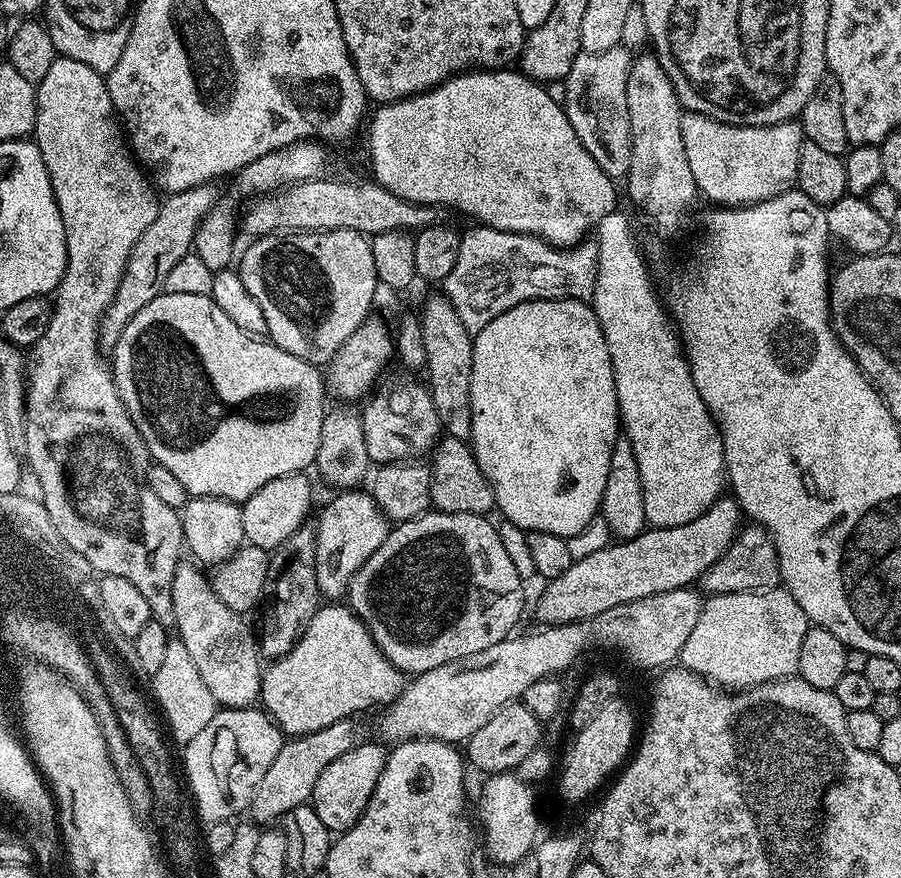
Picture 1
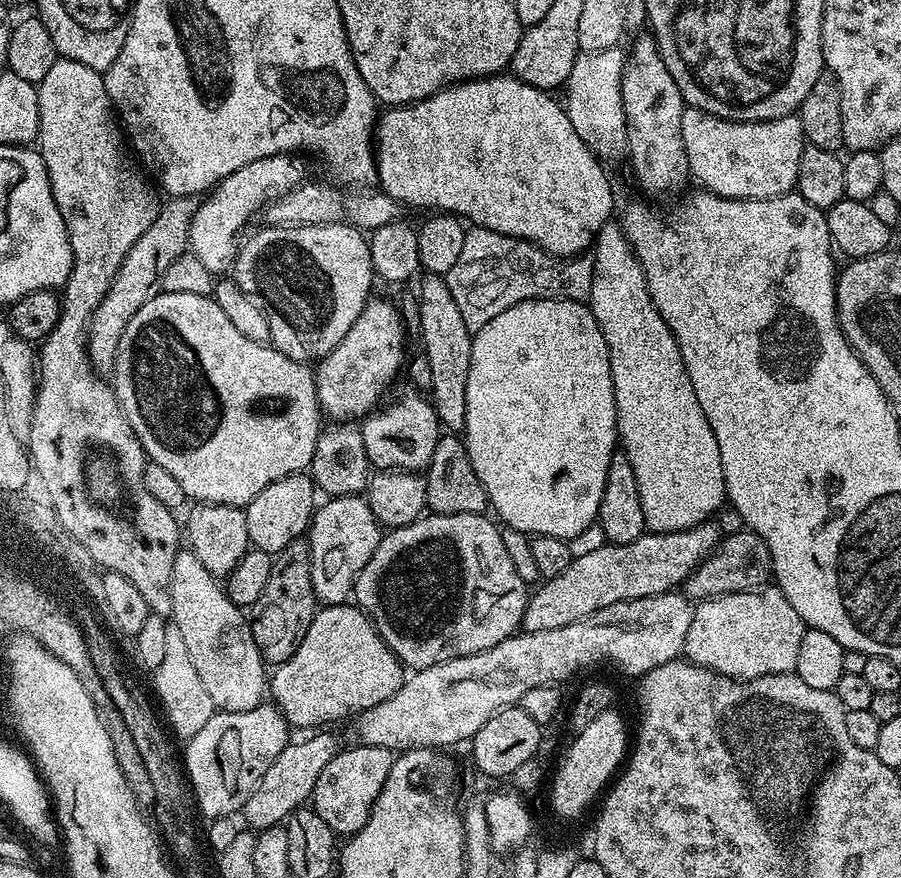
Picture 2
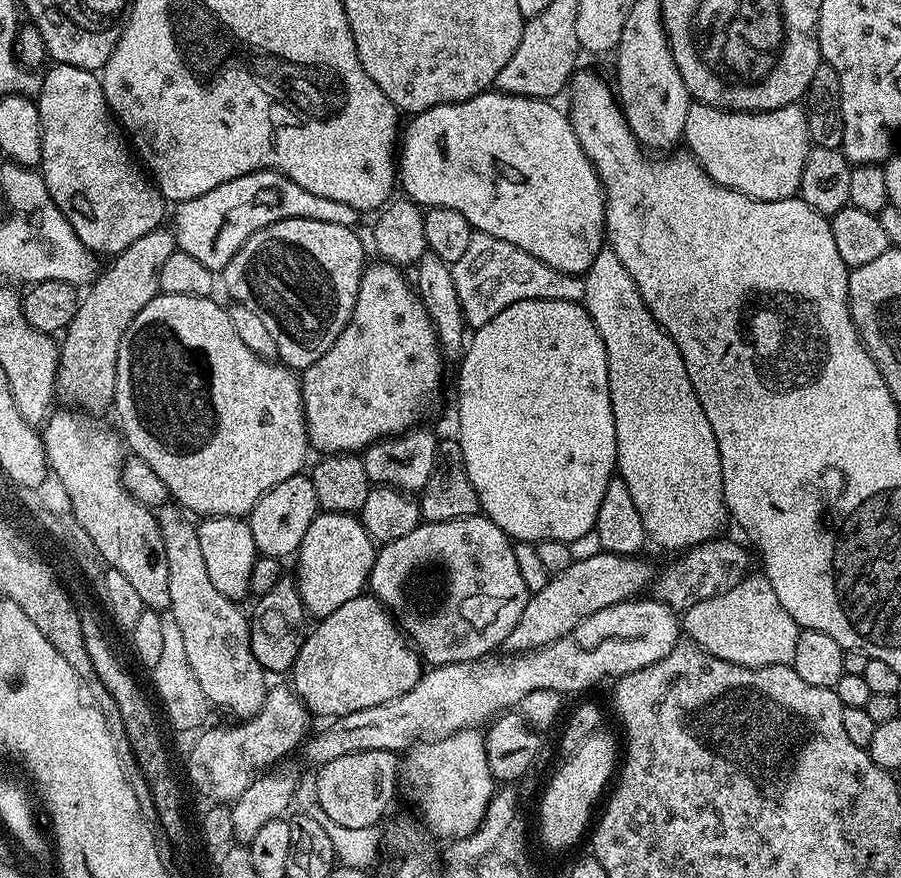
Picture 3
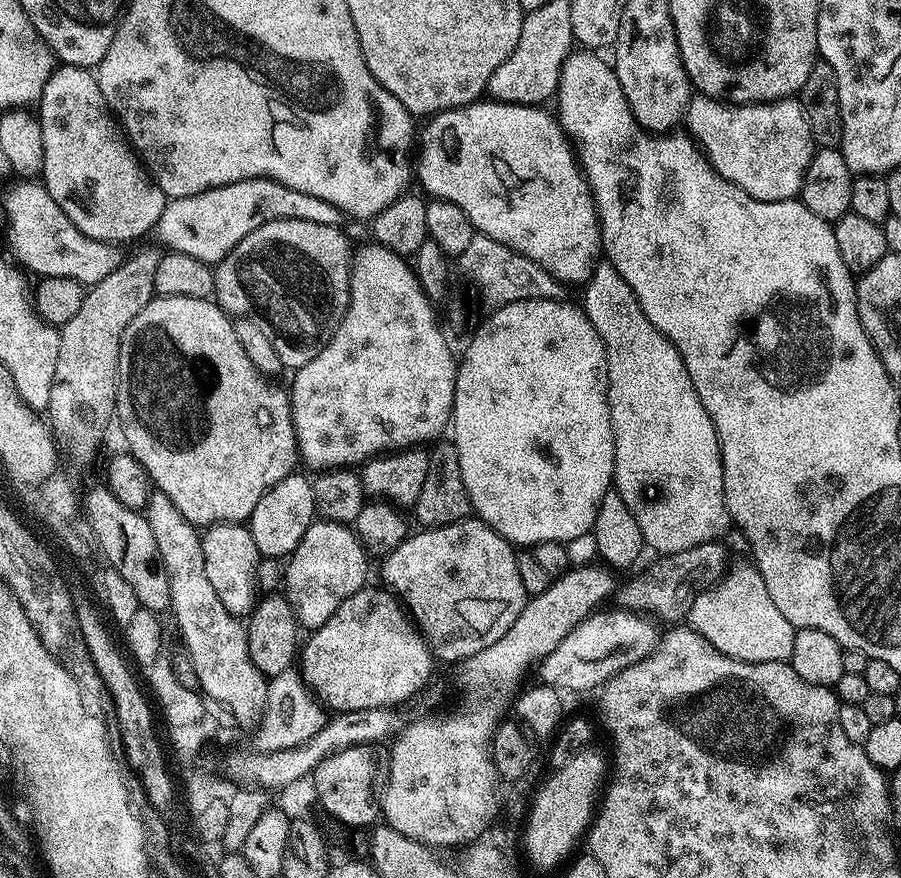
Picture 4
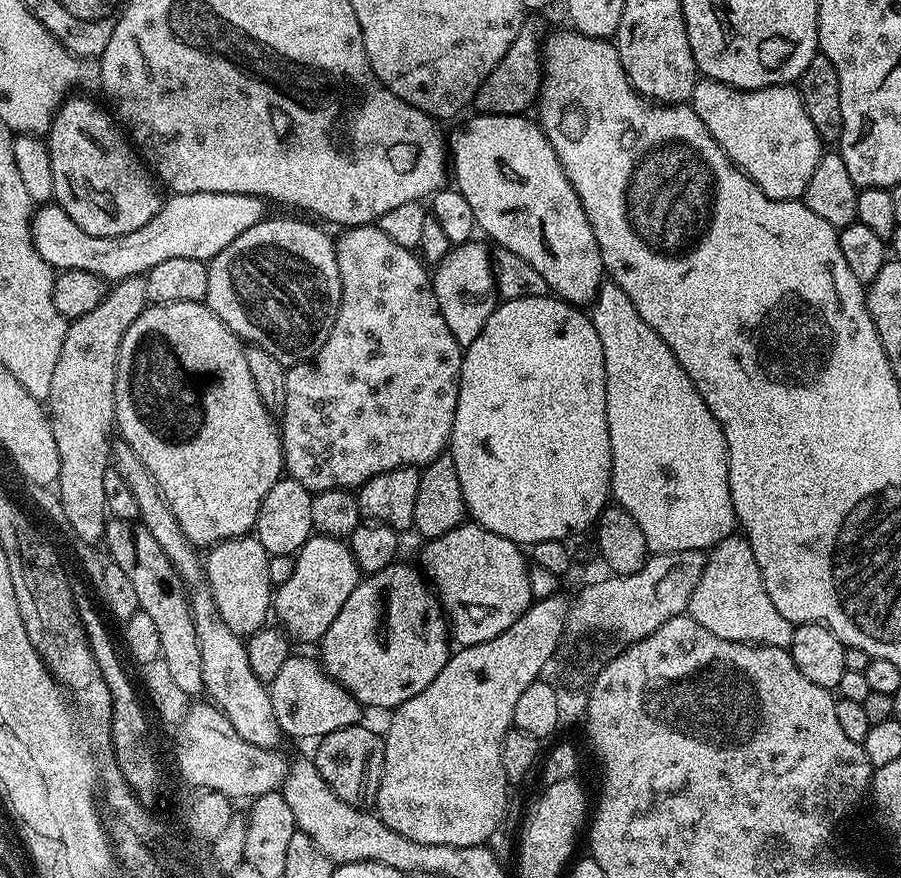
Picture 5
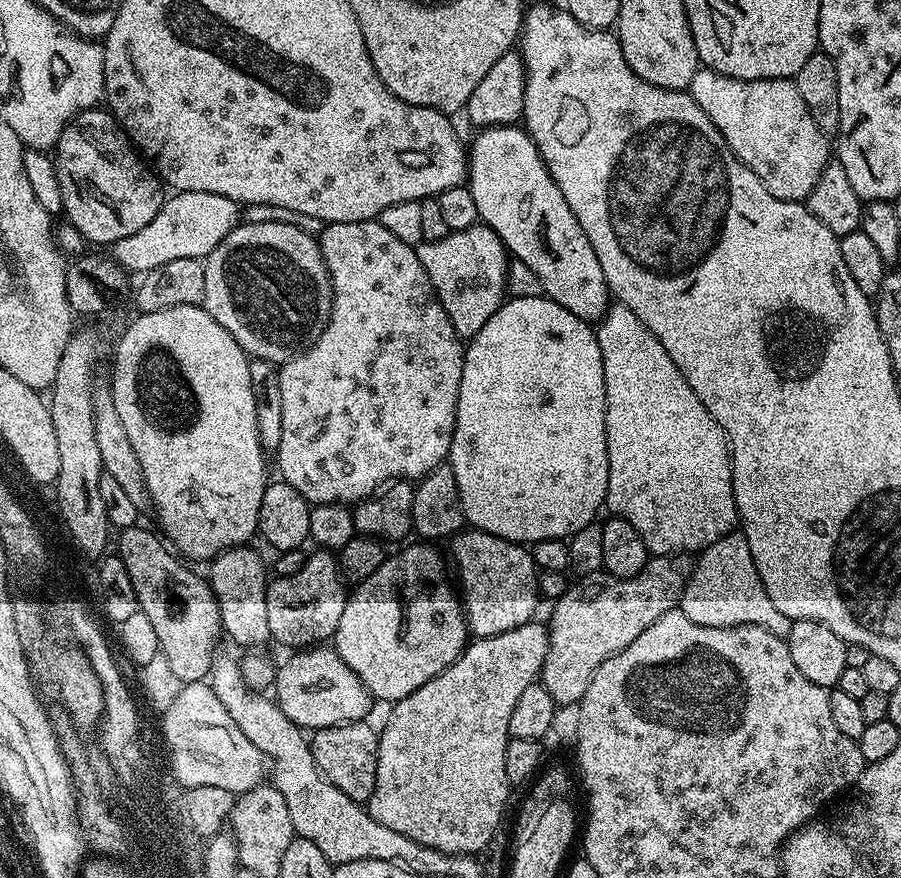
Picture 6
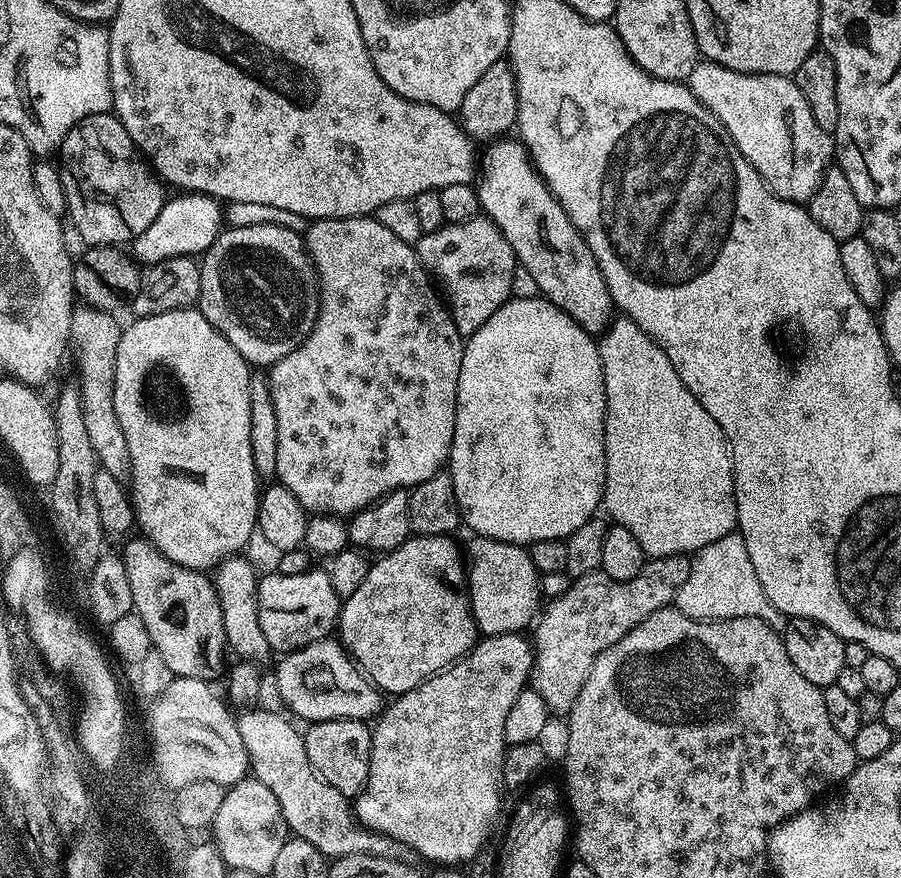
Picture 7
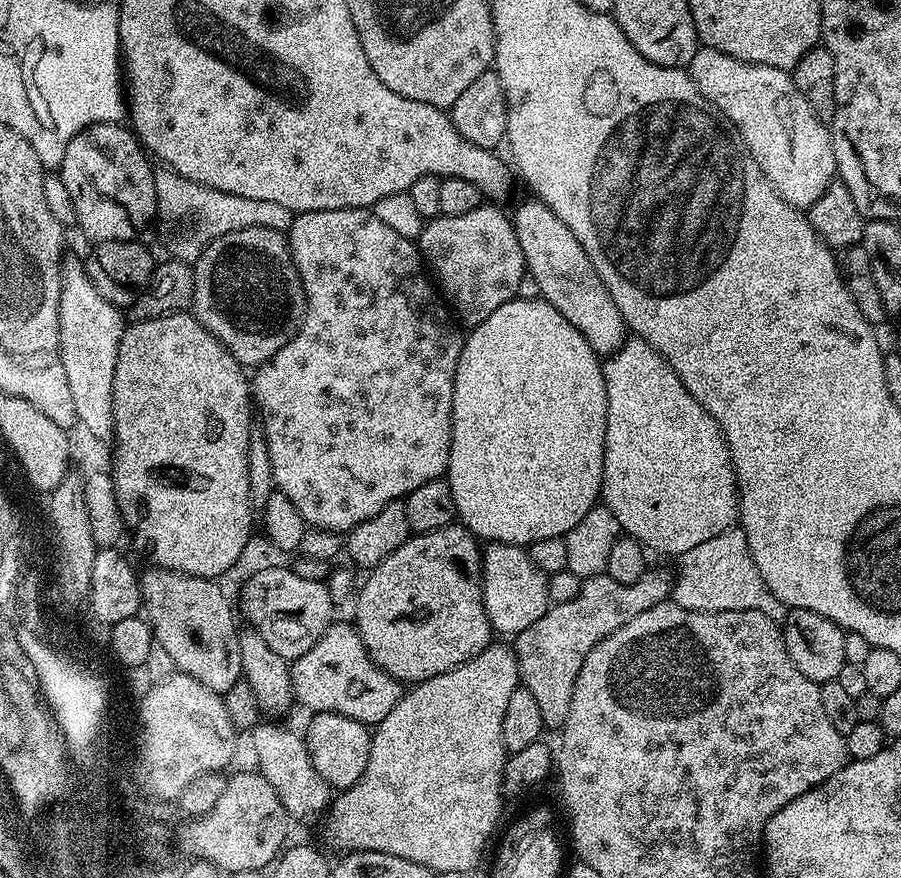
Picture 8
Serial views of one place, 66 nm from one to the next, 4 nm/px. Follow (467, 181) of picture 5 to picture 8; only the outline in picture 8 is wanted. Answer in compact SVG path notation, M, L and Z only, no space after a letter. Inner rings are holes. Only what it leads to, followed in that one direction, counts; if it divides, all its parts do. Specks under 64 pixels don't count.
M535 198L528 199L522 201L517 206L516 213L511 213L510 216L518 238L518 246L522 246L527 275L534 277L538 282L540 296L548 300L550 306L554 306L554 310L558 310L558 314L562 314L562 318L566 318L566 322L570 322L570 326L574 326L582 334L582 338L586 338L586 342L590 342L597 356L612 356L624 345L626 325L618 306L614 306L614 298L610 298L610 290L606 290L602 278L598 278L598 270L594 270L586 250L582 250L582 242L574 238L570 226L566 226L566 222L562 222L562 218L558 218L558 214L550 210L550 206Z

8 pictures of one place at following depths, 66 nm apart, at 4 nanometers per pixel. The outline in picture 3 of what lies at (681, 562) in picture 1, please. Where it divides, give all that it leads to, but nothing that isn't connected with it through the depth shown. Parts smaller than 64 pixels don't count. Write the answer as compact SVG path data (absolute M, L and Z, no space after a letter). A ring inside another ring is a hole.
M601 550L600 552L594 554L592 558L586 558L585 561L572 561L572 565L564 571L560 576L553 576L549 579L547 586L545 586L542 590L538 590L536 593L529 595L528 597L528 605L526 606L526 610L522 610L522 618L518 618L518 622L514 626L514 630L509 634L508 639L506 641L507 647L512 647L512 650L531 650L534 648L545 648L548 644L553 644L558 638L562 638L566 634L570 634L570 630L574 630L577 628L584 619L587 618L590 614L594 614L598 610L602 610L606 606L614 606L615 604L620 604L623 600L631 599L635 594L640 594L640 592L649 587L654 579L654 568L652 572L652 568L647 564L646 561L640 560L639 555L635 556L619 556L618 554L610 554L609 552L605 552Z

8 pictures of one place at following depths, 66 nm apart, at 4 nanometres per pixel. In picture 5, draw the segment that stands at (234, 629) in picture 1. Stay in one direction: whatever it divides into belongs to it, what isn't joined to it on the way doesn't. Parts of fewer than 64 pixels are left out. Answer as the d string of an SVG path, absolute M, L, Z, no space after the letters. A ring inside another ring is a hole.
M117 439L111 445L110 464L119 476L126 478L126 486L130 486L134 498L138 501L139 523L144 524L146 530L150 530L154 542L162 546L162 554L170 558L174 570L190 589L192 617L198 634L198 650L202 654L202 678L207 699L224 713L230 726L234 726L234 730L238 730L239 736L246 738L246 742L259 748L276 748L279 740L282 740L282 733L274 718L272 693L257 678L254 670L250 670L250 658L244 649L245 641L236 636L234 630L226 626L226 622L222 622L218 606L204 579L201 553L196 545L189 542L186 534L182 534L182 526L178 526L174 510L170 510L166 498L160 493L154 474L146 470L146 462L142 462L142 458L134 454L134 450L124 439Z

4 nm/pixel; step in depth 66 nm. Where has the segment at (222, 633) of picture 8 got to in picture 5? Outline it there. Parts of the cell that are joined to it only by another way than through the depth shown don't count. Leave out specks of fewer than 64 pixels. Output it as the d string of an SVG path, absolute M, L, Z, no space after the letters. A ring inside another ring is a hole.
M109 519L104 530L103 543L108 544L108 552L112 555L109 556L111 563L122 566L126 578L130 578L130 583L138 594L140 611L150 614L150 619L158 630L158 642L173 681L186 695L191 698L199 697L204 692L204 679L192 605L186 585L174 570L170 558L162 554L162 546L154 542L150 530L134 520Z

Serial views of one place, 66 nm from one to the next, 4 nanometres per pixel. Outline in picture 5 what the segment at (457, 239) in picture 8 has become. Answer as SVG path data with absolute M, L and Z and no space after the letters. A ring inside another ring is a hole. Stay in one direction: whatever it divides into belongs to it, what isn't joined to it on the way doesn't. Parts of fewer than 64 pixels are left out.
M487 243L457 244L449 247L448 253L435 265L431 273L432 289L438 298L438 306L442 310L442 318L446 318L446 326L450 326L450 334L461 346L467 346L482 334L482 326L496 309L498 293L496 274L493 267L493 253Z

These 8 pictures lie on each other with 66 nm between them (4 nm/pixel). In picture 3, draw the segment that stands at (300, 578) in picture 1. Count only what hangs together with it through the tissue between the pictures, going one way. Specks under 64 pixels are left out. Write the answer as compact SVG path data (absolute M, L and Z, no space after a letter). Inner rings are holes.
M281 578L265 596L255 601L257 604L250 611L248 629L250 630L250 650L265 673L291 673L294 662L300 653L300 645L304 643L306 613L304 603L296 589L296 581L292 578Z

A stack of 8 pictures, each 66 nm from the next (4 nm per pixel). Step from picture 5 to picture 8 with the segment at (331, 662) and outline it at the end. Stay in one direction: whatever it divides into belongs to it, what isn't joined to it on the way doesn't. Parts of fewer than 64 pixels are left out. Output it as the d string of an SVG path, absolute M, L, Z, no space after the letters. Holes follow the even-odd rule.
M453 522L447 524L445 528L439 528L433 532L417 532L409 535L408 540L402 542L402 546L398 546L398 550L394 550L394 554L390 554L390 558L386 558L386 562L382 562L378 567L371 569L367 573L368 581L365 584L363 581L355 593L354 609L356 608L356 620L354 619L354 627L360 633L369 658L396 680L401 682L409 680L407 683L415 686L421 680L429 680L438 674L446 674L450 670L454 670L459 664L465 664L467 660L473 660L482 649L493 643L494 633L492 631L492 624L486 614L484 595L482 594L482 586L480 585L481 559L482 548L478 543L477 537L473 536L467 528L461 526L459 523Z

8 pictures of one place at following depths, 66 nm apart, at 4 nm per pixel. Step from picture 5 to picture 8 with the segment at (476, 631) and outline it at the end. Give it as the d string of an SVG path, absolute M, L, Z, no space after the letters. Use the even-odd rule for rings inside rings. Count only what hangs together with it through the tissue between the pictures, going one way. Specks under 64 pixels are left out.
M489 543L483 549L480 561L480 585L484 605L493 633L500 632L504 638L515 638L526 626L534 626L550 607L548 599L548 576L534 562L530 562L527 551L519 544Z

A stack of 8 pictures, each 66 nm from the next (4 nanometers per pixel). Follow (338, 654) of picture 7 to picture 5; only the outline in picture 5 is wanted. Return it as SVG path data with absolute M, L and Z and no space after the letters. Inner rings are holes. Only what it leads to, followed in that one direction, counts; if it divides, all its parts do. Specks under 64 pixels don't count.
M296 654L289 655L286 666L278 670L278 678L271 682L274 718L285 737L301 736L304 740L311 736L319 738L334 730L361 723L361 704L338 681L332 679L315 659L312 660L303 660Z

